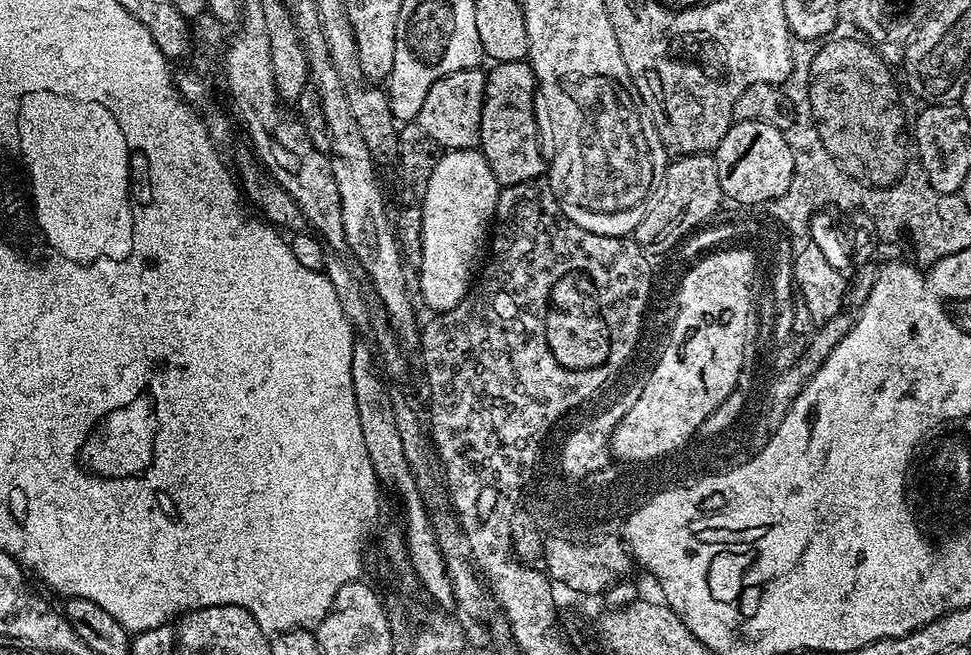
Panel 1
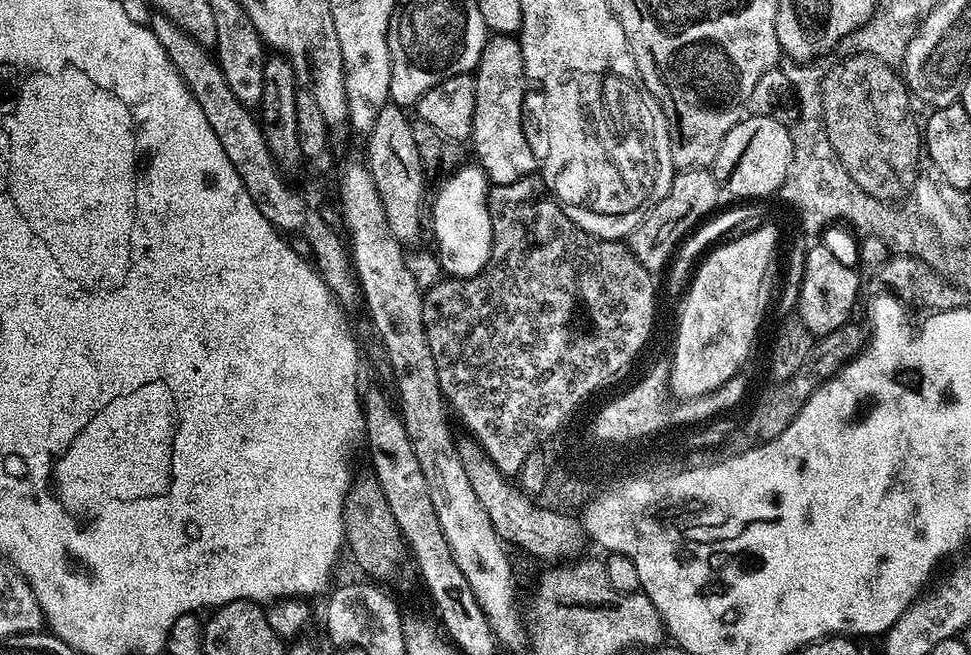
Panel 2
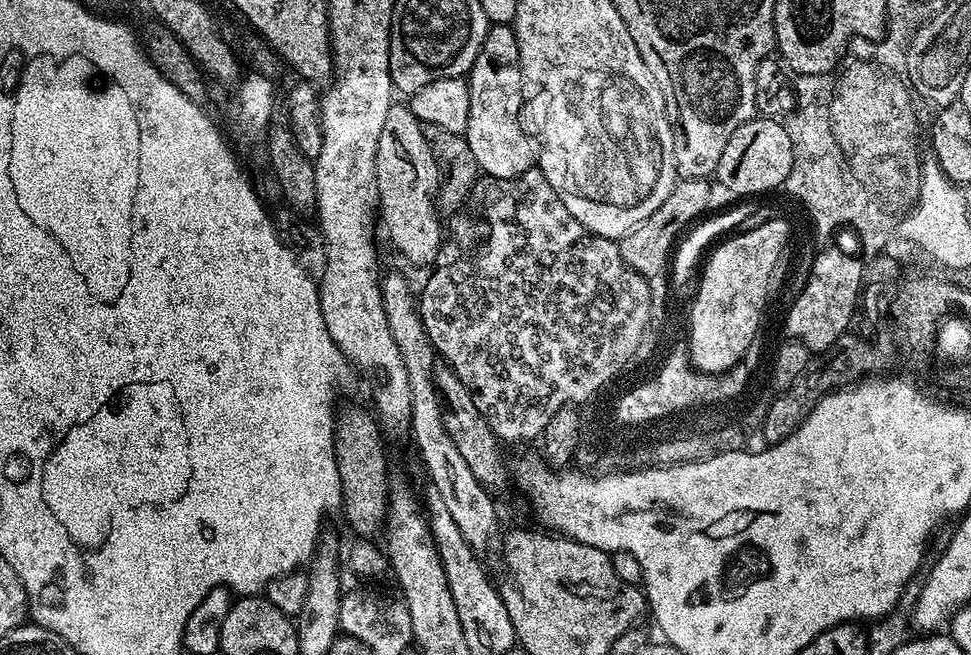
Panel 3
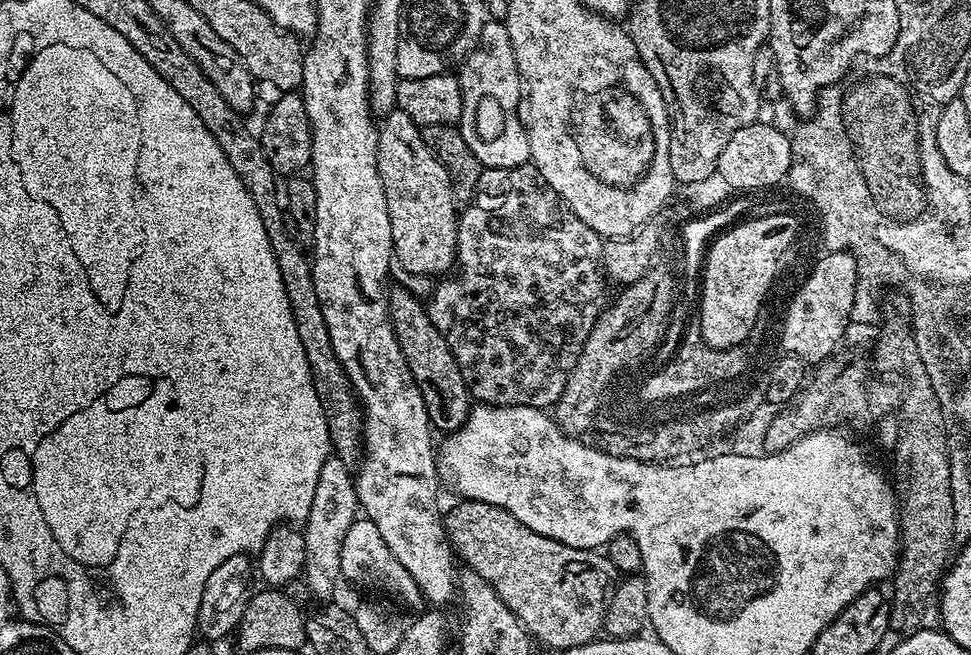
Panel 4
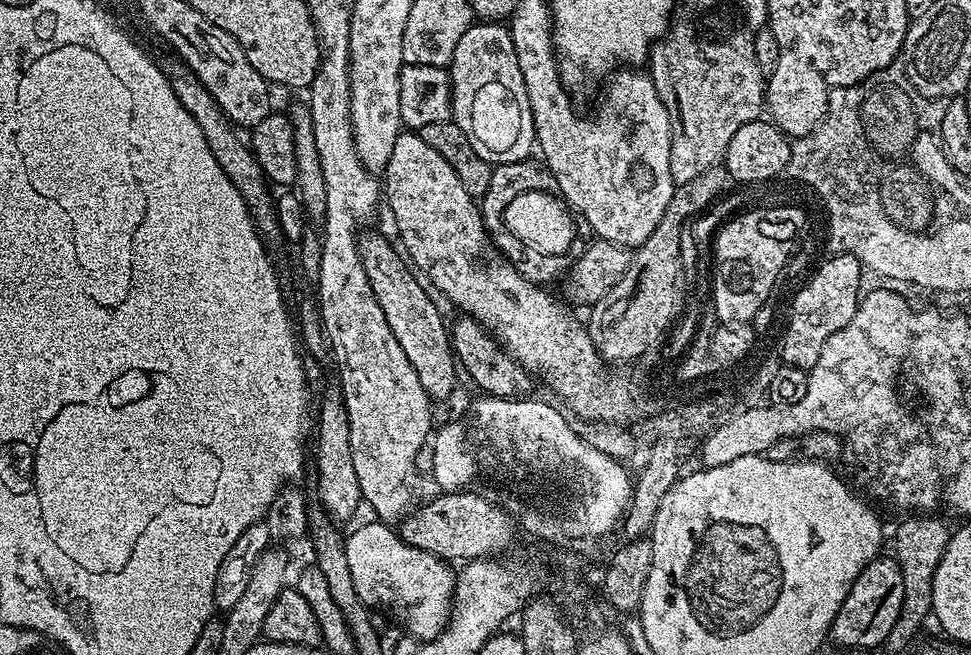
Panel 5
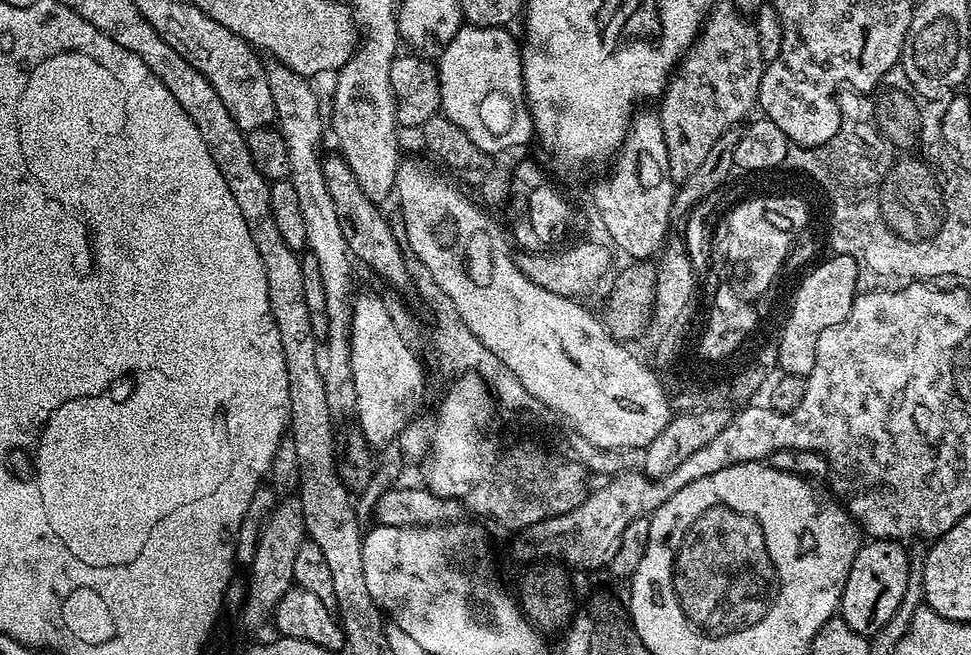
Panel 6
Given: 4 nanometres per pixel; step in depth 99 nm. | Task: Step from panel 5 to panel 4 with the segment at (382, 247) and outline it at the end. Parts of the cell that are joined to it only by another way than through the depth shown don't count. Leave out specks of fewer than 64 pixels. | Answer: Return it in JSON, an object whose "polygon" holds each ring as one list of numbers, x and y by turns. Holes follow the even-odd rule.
{"polygon":[[404,286,387,293,388,319,396,335,398,346,408,363,410,374,424,399,428,423,437,433,447,434,464,425,470,411,470,393,462,378,462,370,446,346,446,338,430,322,425,301]]}

